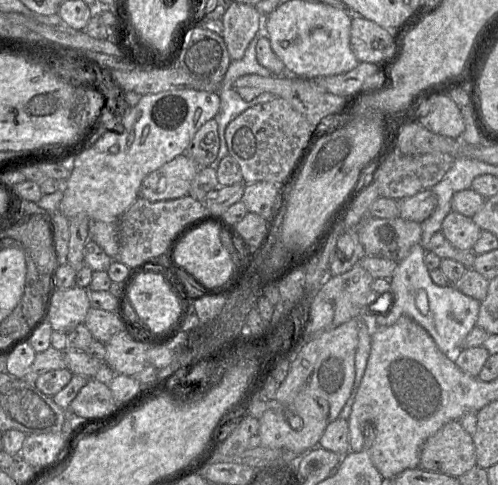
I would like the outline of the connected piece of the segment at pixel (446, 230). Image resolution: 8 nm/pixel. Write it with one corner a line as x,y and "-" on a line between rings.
451,211
443,220
441,232
450,244
459,250
471,250
480,237
481,229
472,220

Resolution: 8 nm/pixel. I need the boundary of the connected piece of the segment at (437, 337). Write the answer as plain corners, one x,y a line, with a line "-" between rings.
420,243
416,244
408,256
398,263
390,279
393,305
386,315
373,318
371,325
373,328
392,326
401,316
409,316
429,333
442,353
454,356
462,348
468,333
477,325
480,302
452,285
436,285
424,264
425,252

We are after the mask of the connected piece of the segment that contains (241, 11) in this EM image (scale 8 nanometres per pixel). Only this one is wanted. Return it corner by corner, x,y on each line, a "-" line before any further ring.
231,1
222,18
222,38
231,60
239,60
263,26
263,16
254,5

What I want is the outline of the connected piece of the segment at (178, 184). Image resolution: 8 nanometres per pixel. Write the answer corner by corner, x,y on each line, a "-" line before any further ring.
178,155
143,180
139,197
150,201
171,200
188,195
201,167
185,155

